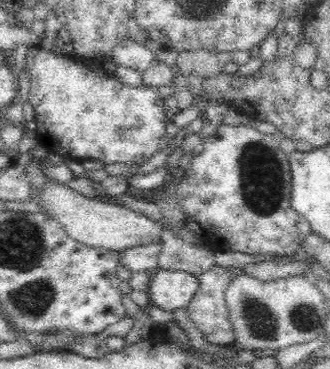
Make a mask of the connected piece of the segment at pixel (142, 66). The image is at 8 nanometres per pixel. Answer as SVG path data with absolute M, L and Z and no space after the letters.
M120 39L113 47L112 59L119 66L139 71L147 71L155 61L153 52L142 42Z

